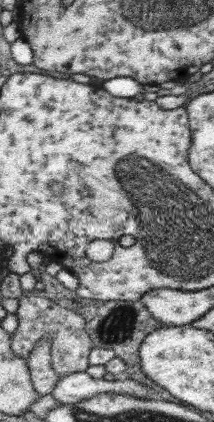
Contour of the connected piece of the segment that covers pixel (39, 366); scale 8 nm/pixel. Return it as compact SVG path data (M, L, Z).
M45 336L39 345L36 345L35 352L28 358L28 366L32 371L32 381L40 396L52 395L53 389L60 381L60 375L53 366L53 343L49 336Z

